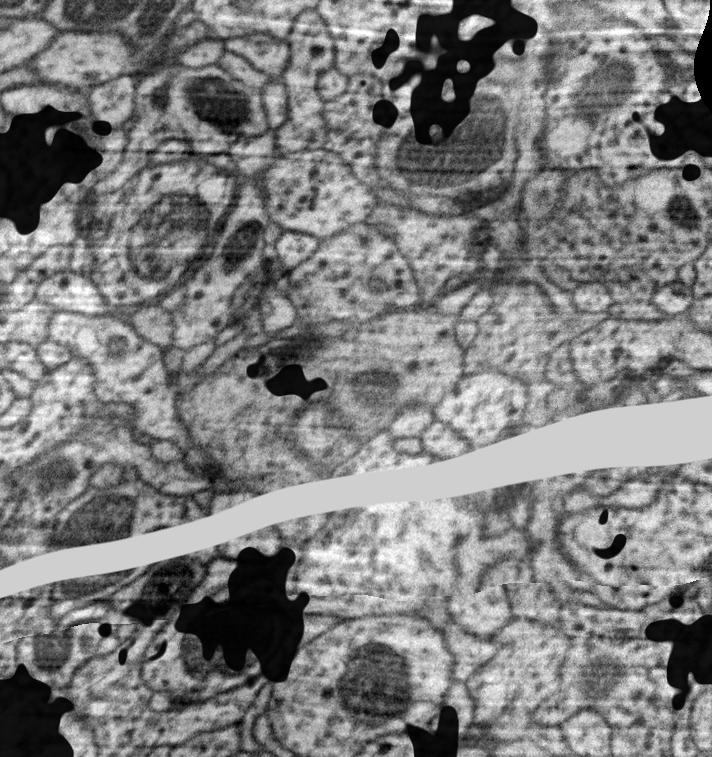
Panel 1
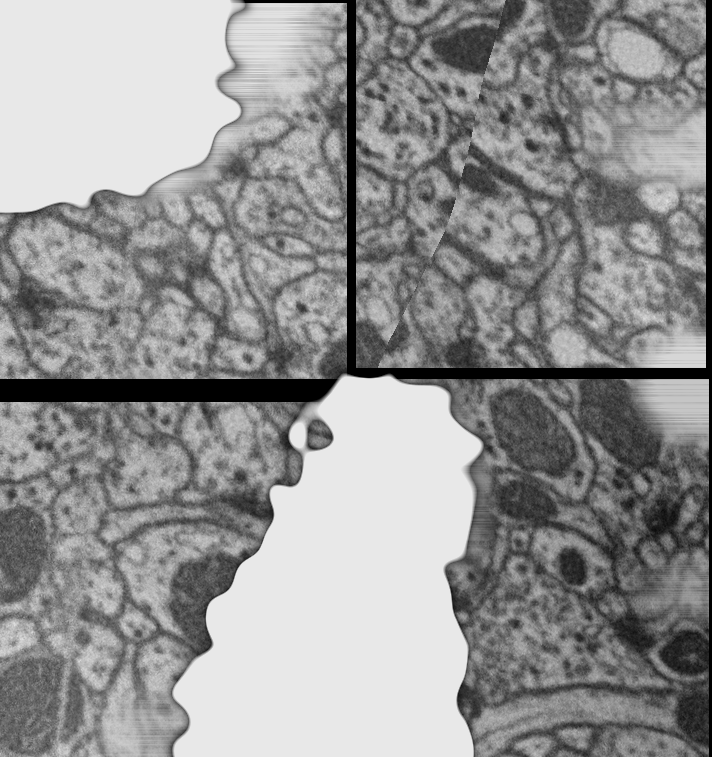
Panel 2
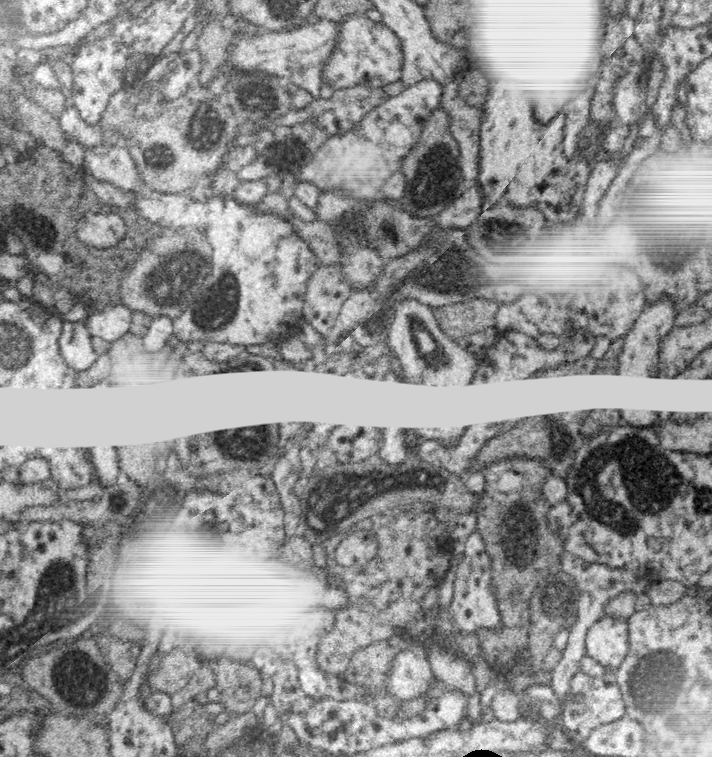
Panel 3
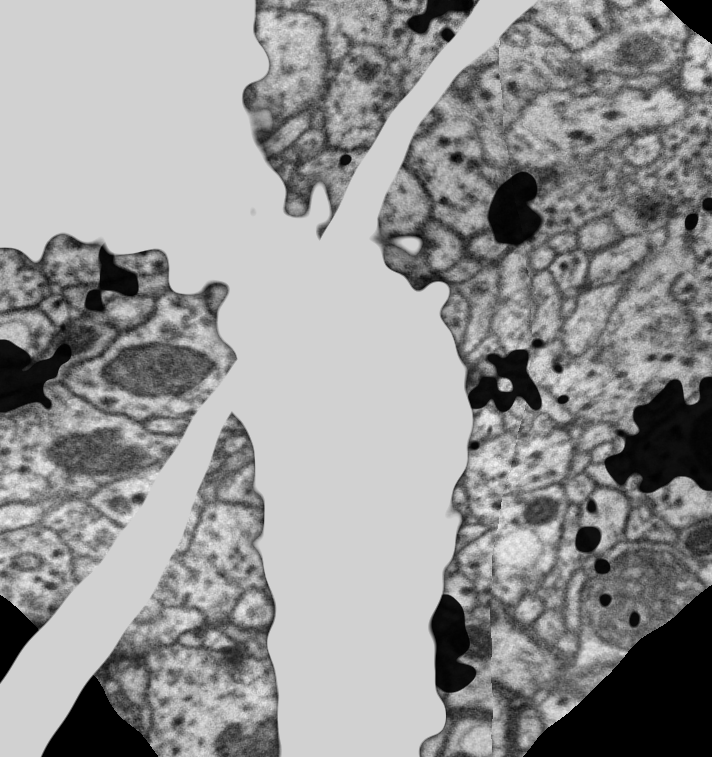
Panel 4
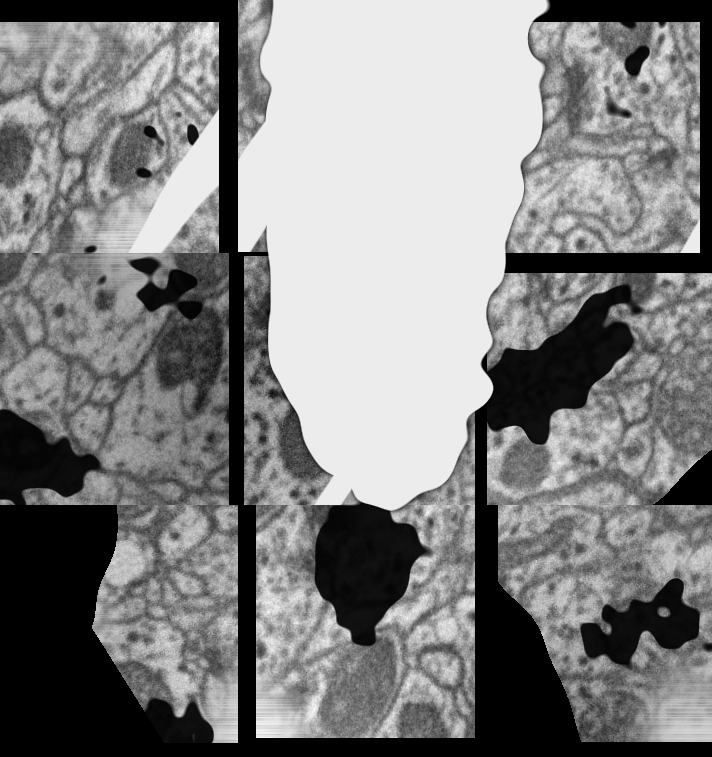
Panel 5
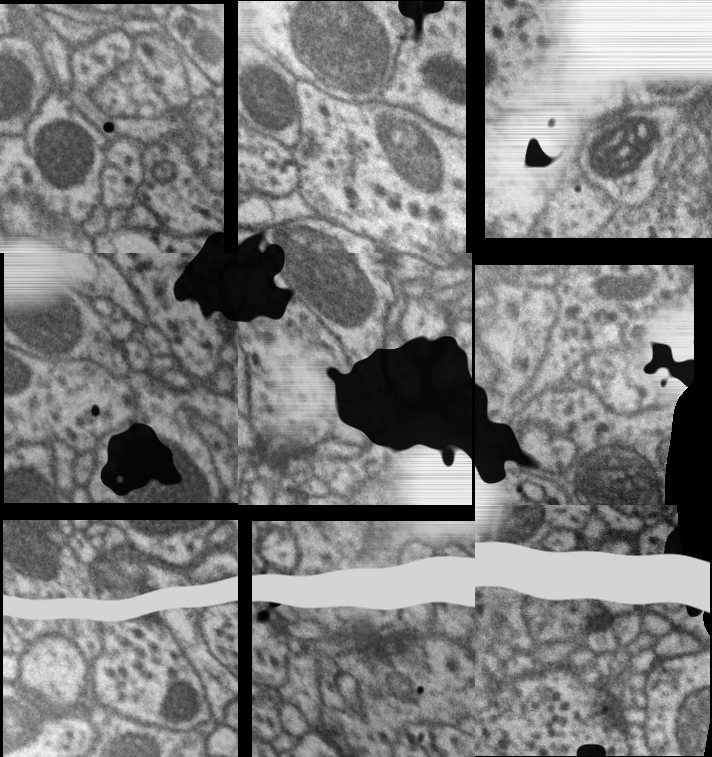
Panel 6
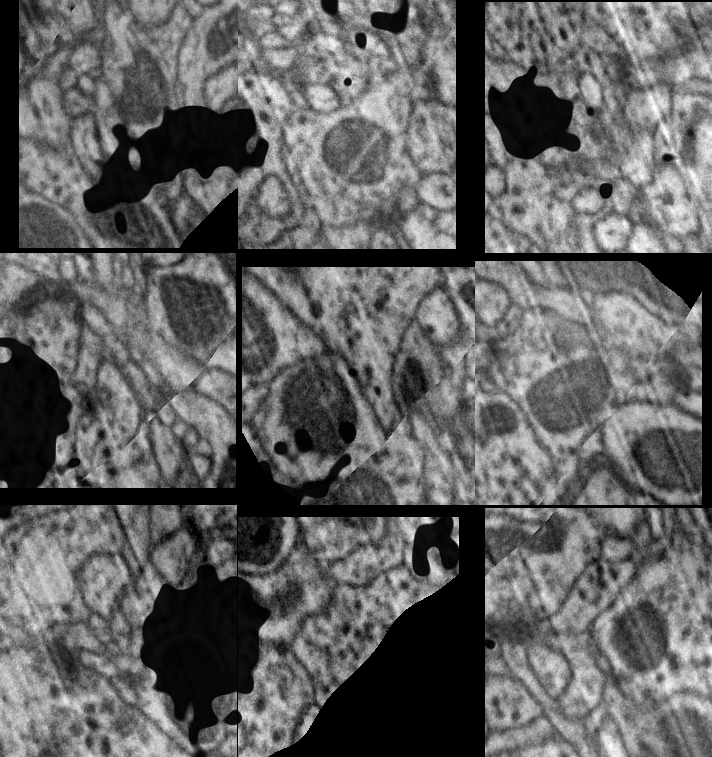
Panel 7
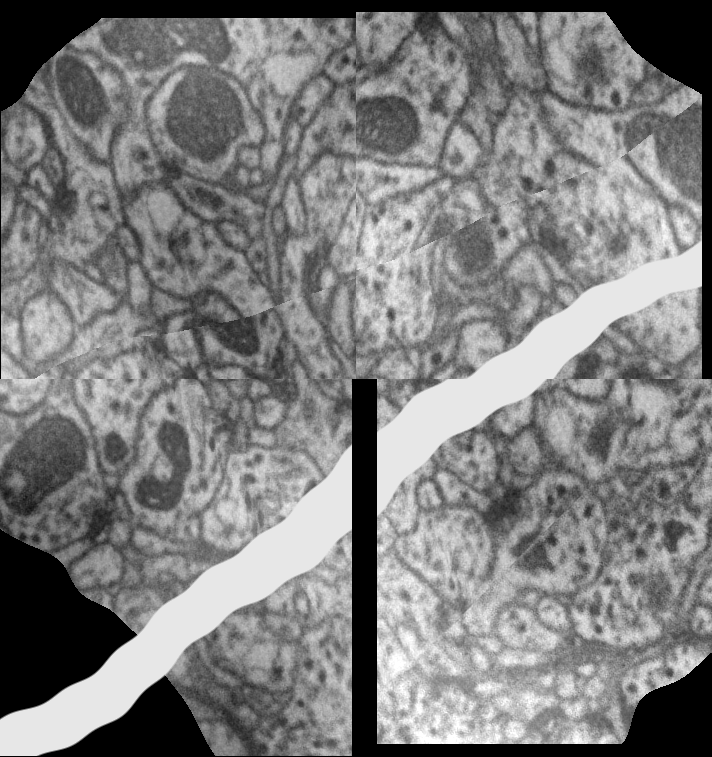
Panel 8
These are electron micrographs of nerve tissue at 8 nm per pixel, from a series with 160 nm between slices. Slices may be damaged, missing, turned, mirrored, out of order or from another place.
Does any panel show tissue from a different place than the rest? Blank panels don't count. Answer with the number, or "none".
3

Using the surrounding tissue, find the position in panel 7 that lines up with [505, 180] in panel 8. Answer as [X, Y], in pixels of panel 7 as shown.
[385, 279]

